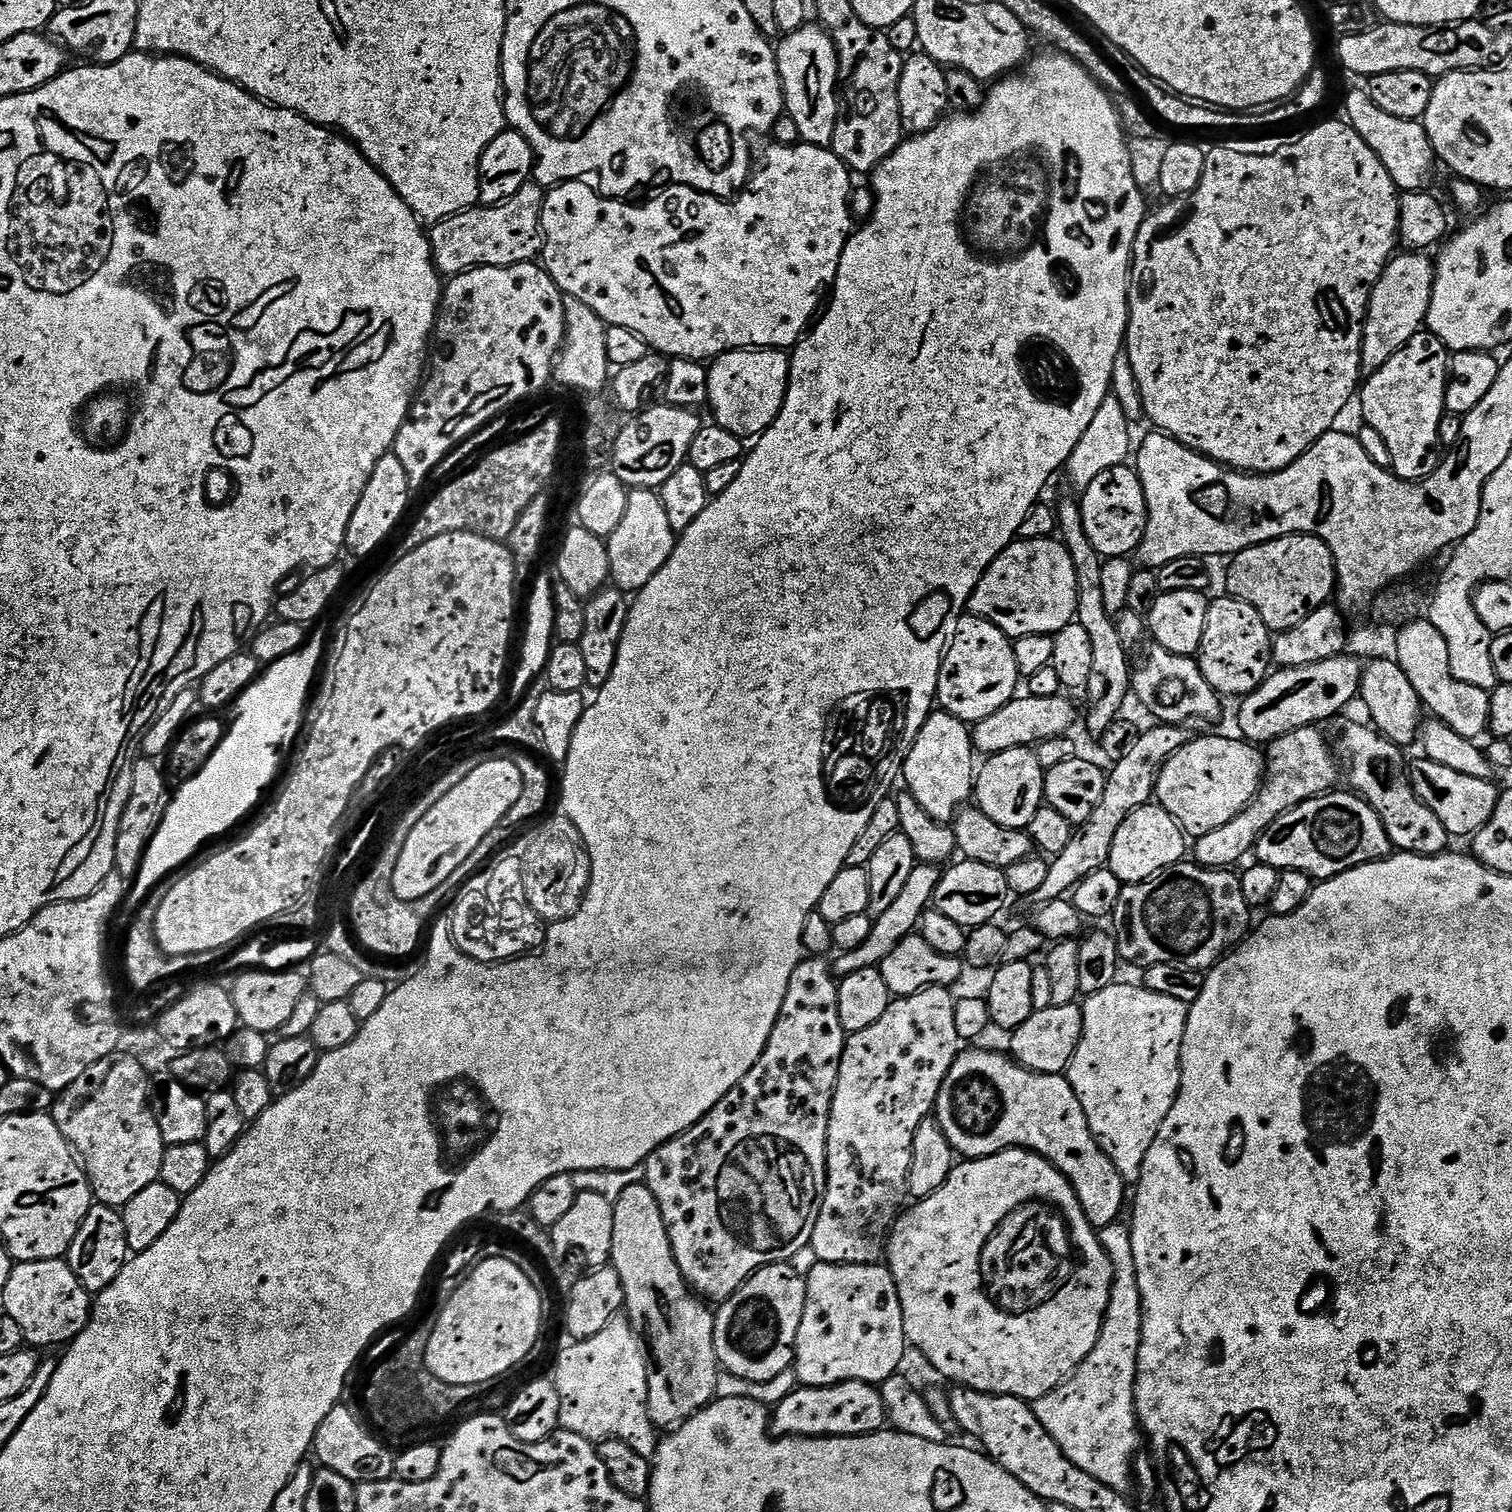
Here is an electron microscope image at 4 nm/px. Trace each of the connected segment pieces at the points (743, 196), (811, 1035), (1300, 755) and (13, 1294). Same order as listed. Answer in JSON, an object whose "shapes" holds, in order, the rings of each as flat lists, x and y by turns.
{"shapes":[[[796,142,793,148,770,149,768,165,757,172,755,169,746,187,731,202,695,190,664,190,657,200,652,200,649,204,628,204,632,202,609,198,597,191,593,185,592,189,588,185,591,183,584,180,567,180,564,184,547,189,544,197,544,209,540,215,540,227,544,238,542,264,565,297,586,302,586,306,590,306,590,310,594,310,594,314,598,314,598,318,602,318,609,326,626,326,626,330,634,330,634,334,642,337,653,353,665,358,712,362,725,352,740,349,791,350,800,343,809,331,814,317,821,311,820,291,823,288,831,289,835,285,842,250,854,228,854,215,850,203,854,191,852,179,853,173,834,155,831,147,820,148,817,144]],[[805,958,790,974,790,986,786,986,786,998,782,1002,782,1010,778,1014,778,1022,774,1022,774,1030,768,1039,768,1045,762,1050,758,1062,690,1130,681,1136,666,1142,646,1162,646,1183,648,1189,658,1198,658,1210,662,1210,662,1222,666,1222,666,1234,670,1238,670,1246,674,1250,674,1258,678,1262,678,1270,682,1274,685,1285,697,1297,705,1301,723,1302,729,1300,739,1288,749,1280,759,1268,768,1264,783,1264,795,1261,800,1251,807,1249,812,1242,814,1226,818,1222,820,1207,828,1185,828,1127,830,1126,830,1110,834,1102,834,1090,838,1086,838,1070,844,1053,846,1033,842,1026,842,1018,838,1018,838,990,840,985,833,965,824,958]],[[1316,726,1299,728,1279,736,1266,748,1266,775,1264,783,1260,785,1260,792,1250,801,1226,826,1218,826,1218,830,1210,830,1210,834,1199,837,1195,841,1195,863,1203,868,1228,870,1251,853,1259,842,1260,835,1271,826,1280,816,1291,808,1331,793,1337,787,1336,764,1337,757,1333,749,1324,741,1321,729]],[[63,1259,17,1263,2,1296,3,1311,22,1326,25,1341,36,1350,48,1348,51,1344,67,1345,88,1325,94,1307,93,1297]]]}

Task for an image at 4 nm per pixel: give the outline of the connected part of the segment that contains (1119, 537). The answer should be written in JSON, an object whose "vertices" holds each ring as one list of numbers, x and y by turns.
{"vertices":[[1123,463,1098,474,1098,478,1083,489,1079,502,1086,538,1090,538,1090,546,1094,546,1102,558,1128,558,1139,549,1148,525,1148,507,1135,467]]}

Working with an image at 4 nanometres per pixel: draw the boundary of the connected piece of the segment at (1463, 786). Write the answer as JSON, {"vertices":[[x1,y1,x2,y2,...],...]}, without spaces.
{"vertices":[[1420,758,1417,764,1410,768,1412,789,1442,818,1442,826,1446,826,1449,837,1468,836,1475,837,1477,832,1490,822,1494,810,1500,801,1501,789,1495,788,1492,780,1482,778,1470,778,1470,774,1458,774,1458,770,1450,770,1446,766,1438,766,1438,762,1427,758]]}

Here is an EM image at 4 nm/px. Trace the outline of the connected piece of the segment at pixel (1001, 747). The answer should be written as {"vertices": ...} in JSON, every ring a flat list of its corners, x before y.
{"vertices":[[1024,694,1019,698,1014,698,1006,706,1002,706,1002,710,990,714,990,718,975,721,971,729,975,751,984,752,983,754,988,756,996,756,1006,750,1036,746,1041,741,1071,733,1072,723,1076,720,1076,710,1066,696,1061,694,1050,698,1038,698]]}

